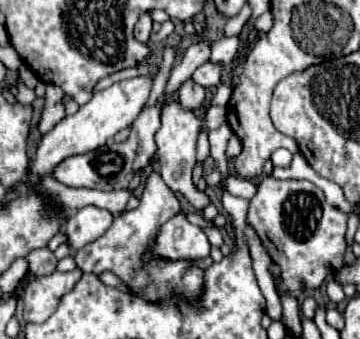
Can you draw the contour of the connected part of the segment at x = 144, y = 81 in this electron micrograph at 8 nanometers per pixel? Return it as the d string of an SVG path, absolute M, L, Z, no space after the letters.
M138 75L132 79L124 79L114 83L112 87L98 91L92 95L92 99L82 105L74 115L64 117L48 135L42 137L38 151L32 159L30 165L30 177L28 177L28 185L36 191L38 189L38 173L50 175L52 169L66 157L70 155L78 155L78 153L88 153L94 151L98 147L102 147L108 139L112 139L120 129L130 127L132 121L138 117L138 113L142 111L142 107L148 101L148 95L152 91L152 79L148 75Z

